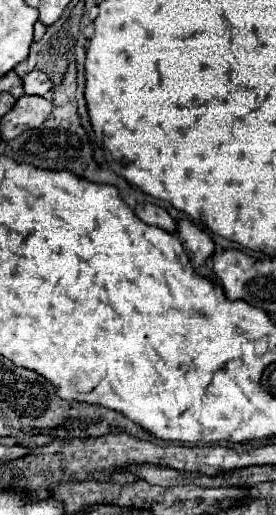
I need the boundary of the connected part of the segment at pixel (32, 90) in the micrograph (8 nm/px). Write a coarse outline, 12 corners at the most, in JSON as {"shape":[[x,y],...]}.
{"shape":[[32,70],[24,78],[24,92],[46,96],[52,80],[42,70]]}

